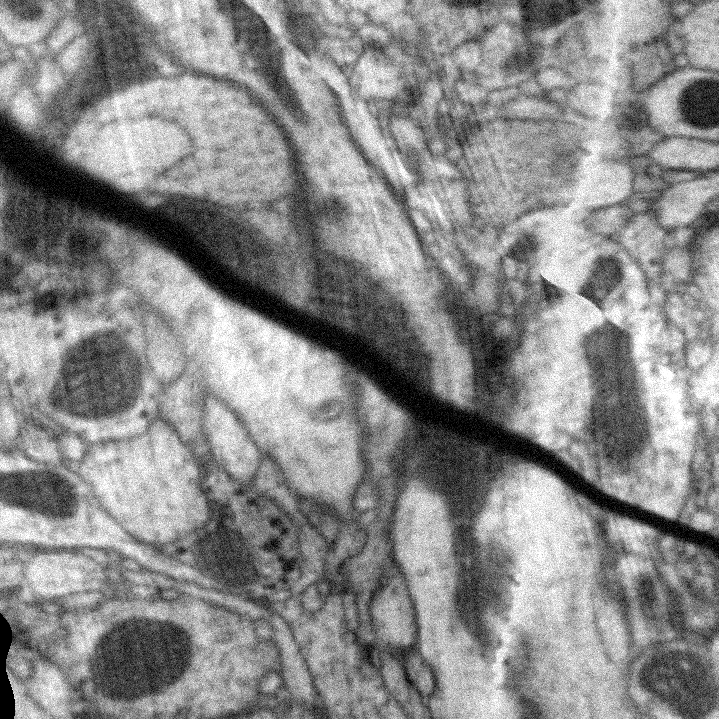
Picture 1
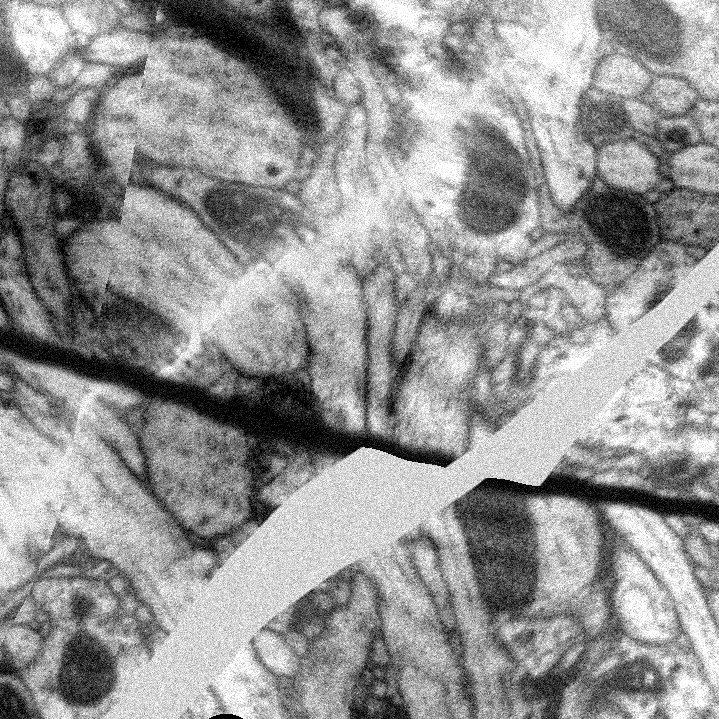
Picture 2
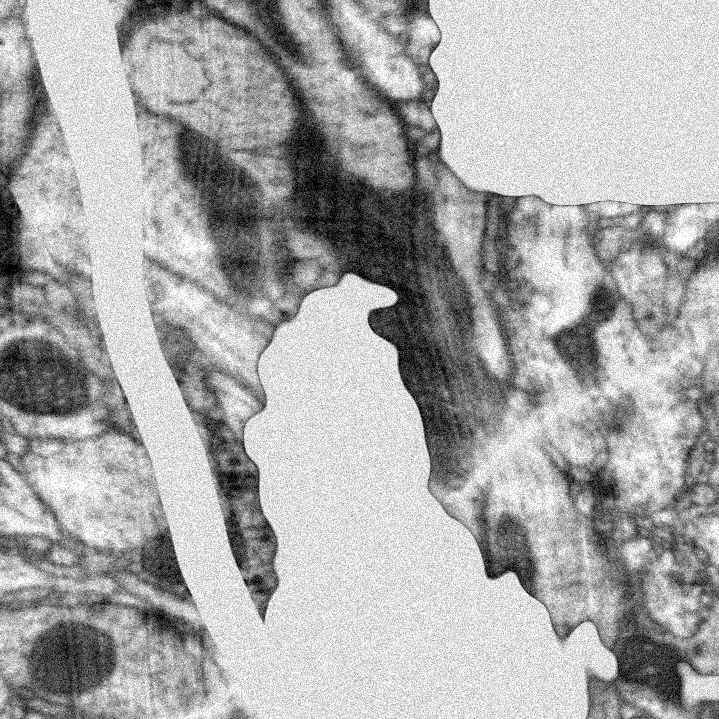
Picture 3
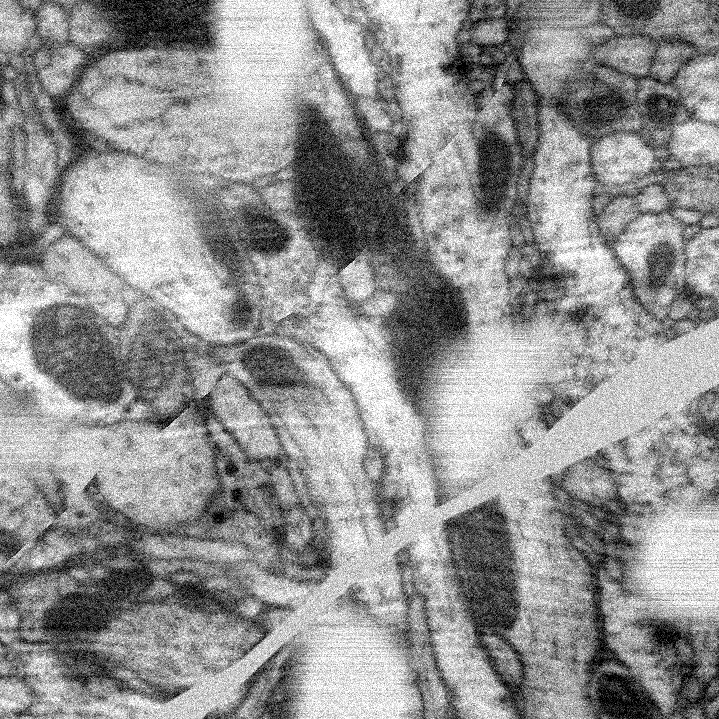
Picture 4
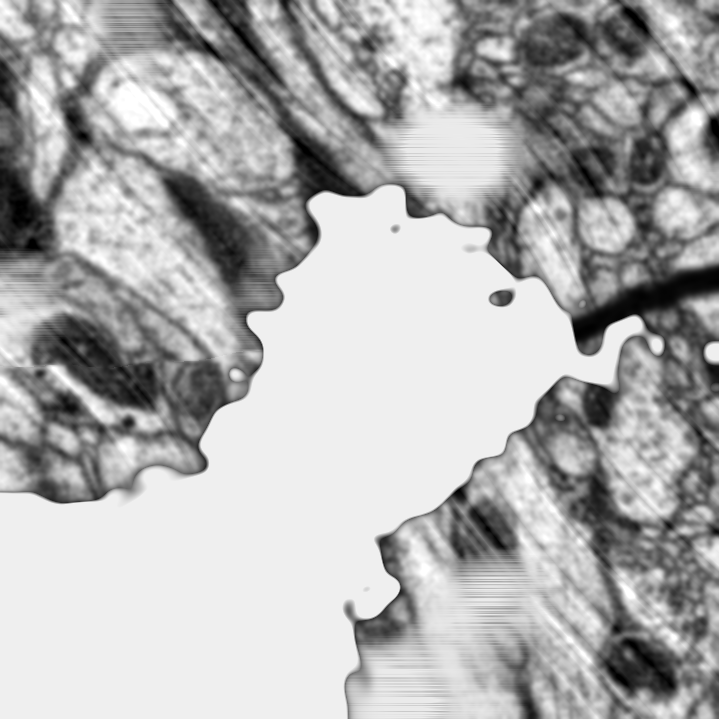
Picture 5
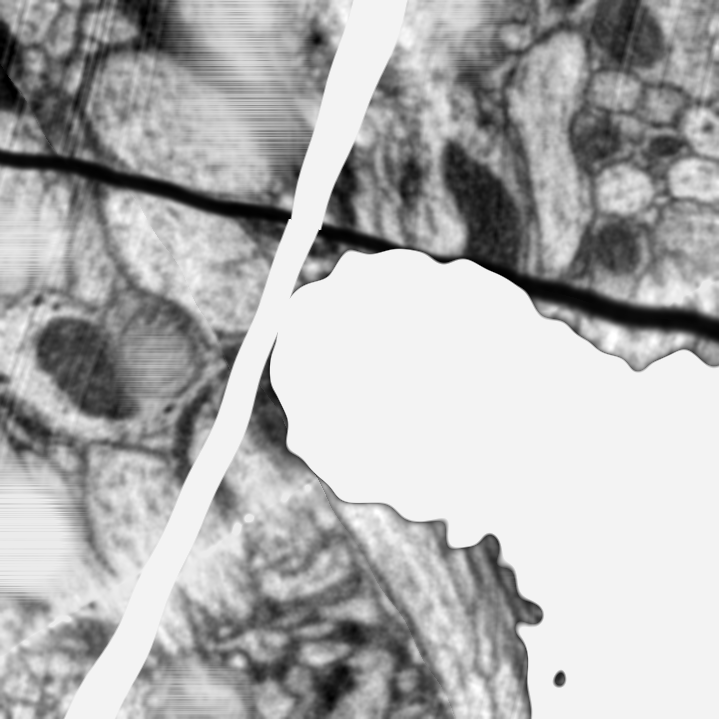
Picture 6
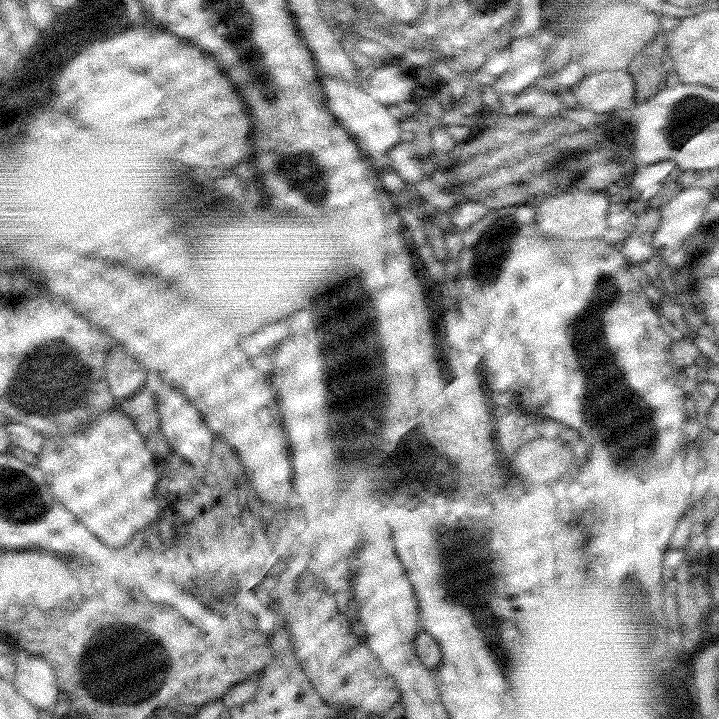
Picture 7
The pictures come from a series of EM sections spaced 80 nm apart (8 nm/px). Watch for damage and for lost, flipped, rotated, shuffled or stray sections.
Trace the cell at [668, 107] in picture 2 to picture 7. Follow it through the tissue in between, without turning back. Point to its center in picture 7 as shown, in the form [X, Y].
[647, 67]

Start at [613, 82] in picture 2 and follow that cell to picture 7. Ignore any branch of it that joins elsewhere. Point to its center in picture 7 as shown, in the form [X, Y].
[610, 91]

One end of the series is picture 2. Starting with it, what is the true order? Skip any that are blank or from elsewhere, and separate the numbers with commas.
2, 6, 4, 5, 3, 1, 7

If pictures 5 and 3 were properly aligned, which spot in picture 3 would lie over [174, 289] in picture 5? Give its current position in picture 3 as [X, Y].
[173, 246]

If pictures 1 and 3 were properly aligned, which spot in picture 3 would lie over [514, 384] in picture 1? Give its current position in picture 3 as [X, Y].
[500, 334]

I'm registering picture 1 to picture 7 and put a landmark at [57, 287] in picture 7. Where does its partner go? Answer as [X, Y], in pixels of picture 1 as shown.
[110, 276]

